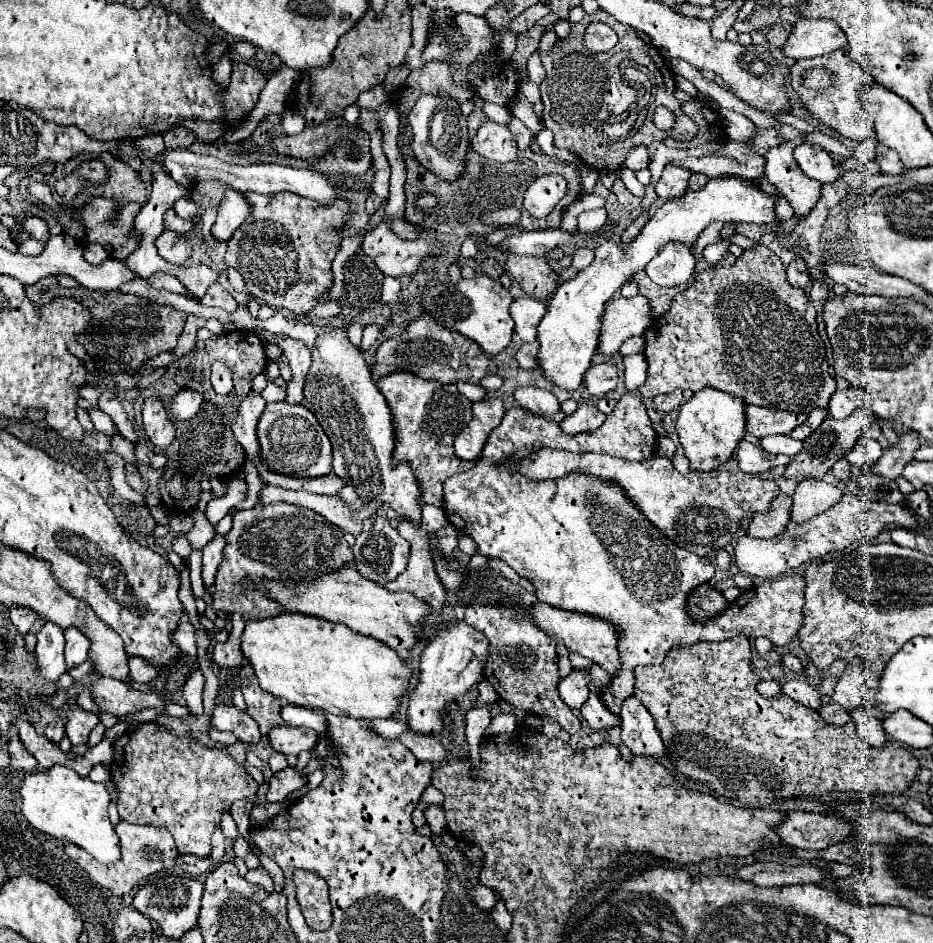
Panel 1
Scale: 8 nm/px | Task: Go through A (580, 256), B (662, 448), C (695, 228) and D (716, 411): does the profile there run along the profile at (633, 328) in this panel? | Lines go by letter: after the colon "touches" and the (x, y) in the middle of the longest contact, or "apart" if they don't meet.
A: apart
B: apart
C: touches (599, 321)
D: apart

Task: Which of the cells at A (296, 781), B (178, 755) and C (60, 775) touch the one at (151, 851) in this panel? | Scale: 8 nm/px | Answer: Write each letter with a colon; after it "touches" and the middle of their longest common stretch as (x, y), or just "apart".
A: apart
B: touches (156, 826)
C: touches (95, 858)

